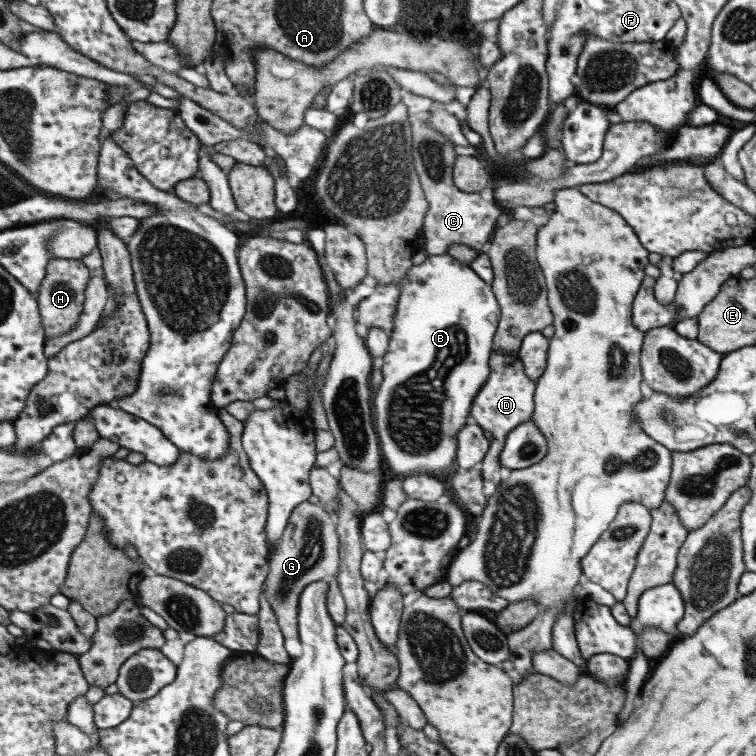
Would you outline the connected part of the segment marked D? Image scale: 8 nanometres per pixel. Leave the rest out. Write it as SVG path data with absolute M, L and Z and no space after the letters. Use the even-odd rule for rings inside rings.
M493 351L488 358L488 366L489 377L475 395L468 413L477 426L480 426L482 430L487 430L493 436L493 441L488 444L485 456L473 467L480 472L482 480L490 480L497 487L503 480L498 454L504 445L507 433L518 424L532 420L534 382L527 380L523 374L522 362L515 354Z

